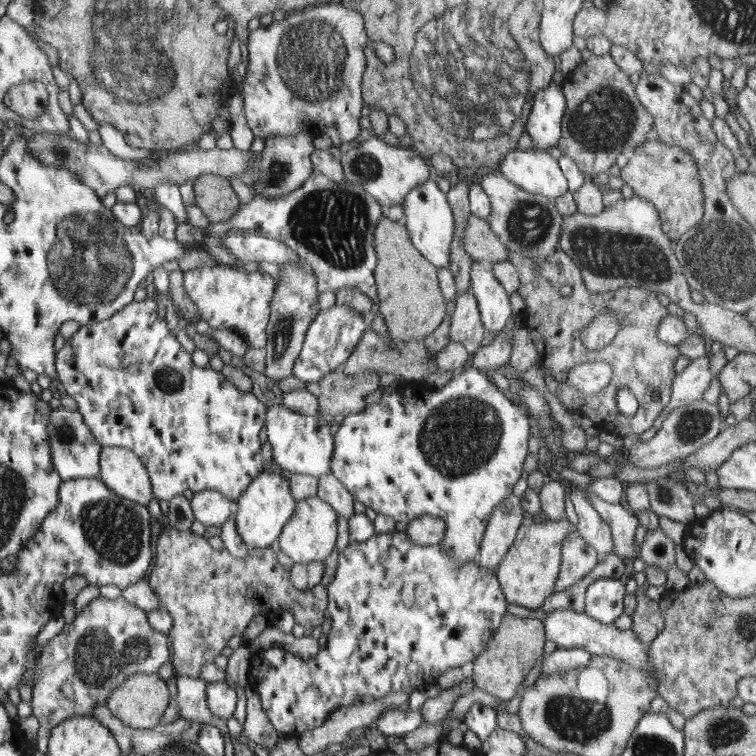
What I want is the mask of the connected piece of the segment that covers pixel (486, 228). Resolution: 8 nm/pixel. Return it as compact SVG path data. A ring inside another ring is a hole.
M470 216L462 236L462 249L468 253L472 261L492 265L508 261L507 247L492 232L487 219Z

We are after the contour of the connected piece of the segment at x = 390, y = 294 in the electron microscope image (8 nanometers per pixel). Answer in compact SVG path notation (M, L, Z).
M386 216L375 226L374 249L377 296L381 317L388 328L386 335L404 342L425 339L446 316L447 302L438 286L437 268L414 247L404 222L394 222Z

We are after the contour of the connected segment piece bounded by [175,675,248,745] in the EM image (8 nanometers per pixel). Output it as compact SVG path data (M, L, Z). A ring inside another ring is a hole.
M176 675L177 684L176 706L180 711L180 717L188 721L198 721L216 726L223 735L225 741L230 740L233 744L241 745L245 743L245 735L240 735L238 739L232 739L228 732L227 721L212 715L212 711L207 704L206 681L198 677L186 675Z

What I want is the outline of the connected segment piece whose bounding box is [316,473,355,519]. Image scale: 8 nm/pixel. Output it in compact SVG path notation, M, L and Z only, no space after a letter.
M332 474L318 477L316 496L325 499L344 518L349 519L354 512L353 496L348 489Z

